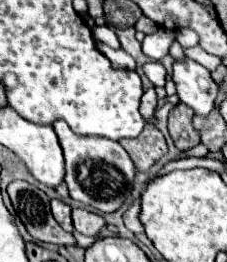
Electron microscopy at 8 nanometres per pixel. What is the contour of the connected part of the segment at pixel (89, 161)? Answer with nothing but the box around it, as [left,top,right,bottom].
[53,121,135,213]

